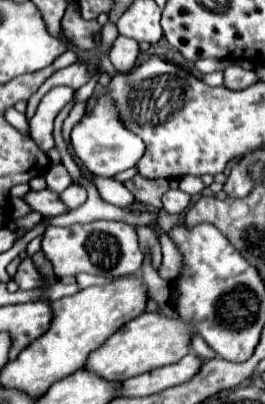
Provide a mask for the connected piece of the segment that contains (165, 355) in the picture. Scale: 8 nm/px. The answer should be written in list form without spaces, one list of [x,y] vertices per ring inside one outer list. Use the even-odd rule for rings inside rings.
[[[142,313],[140,317],[122,325],[112,335],[112,339],[106,339],[98,349],[94,349],[88,355],[84,369],[96,373],[106,381],[126,381],[130,377],[158,369],[162,365],[180,361],[190,351],[188,343],[192,331],[192,325],[188,325],[182,319],[170,319],[160,313]]]

